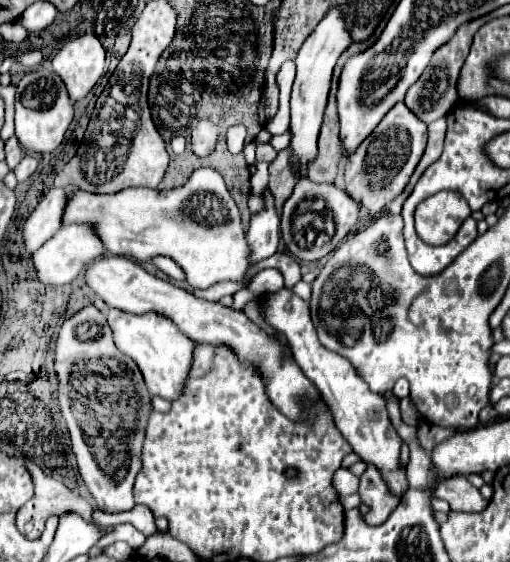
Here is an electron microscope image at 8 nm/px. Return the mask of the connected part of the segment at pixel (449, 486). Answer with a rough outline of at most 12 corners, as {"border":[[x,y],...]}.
{"border":[[465,476],[437,480],[437,498],[451,510],[479,512],[487,500]]}

